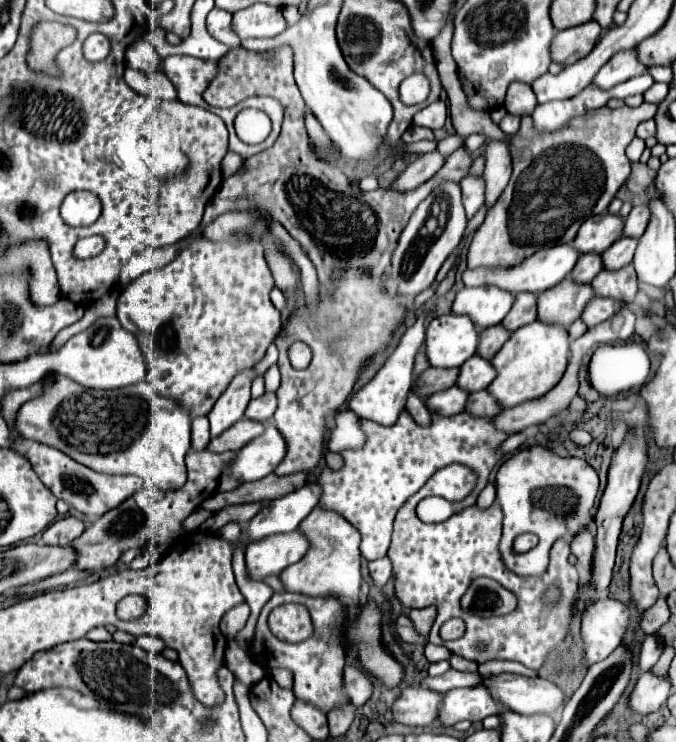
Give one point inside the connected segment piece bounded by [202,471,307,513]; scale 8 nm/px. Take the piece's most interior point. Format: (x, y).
(267, 489)

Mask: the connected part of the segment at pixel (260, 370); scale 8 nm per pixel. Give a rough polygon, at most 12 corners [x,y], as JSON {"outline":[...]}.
{"outline":[[271,343],[253,369],[239,373],[217,399],[211,413],[211,439],[243,417],[251,381],[279,355]]}

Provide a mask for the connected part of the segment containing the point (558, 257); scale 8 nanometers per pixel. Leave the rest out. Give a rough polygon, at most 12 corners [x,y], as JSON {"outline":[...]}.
{"outline":[[573,245],[537,251],[517,267],[463,271],[465,287],[541,293],[577,265]]}

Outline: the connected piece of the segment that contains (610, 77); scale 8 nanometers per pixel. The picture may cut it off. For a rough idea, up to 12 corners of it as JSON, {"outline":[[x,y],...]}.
{"outline":[[601,67],[593,85],[611,89],[645,71],[645,67]]}

